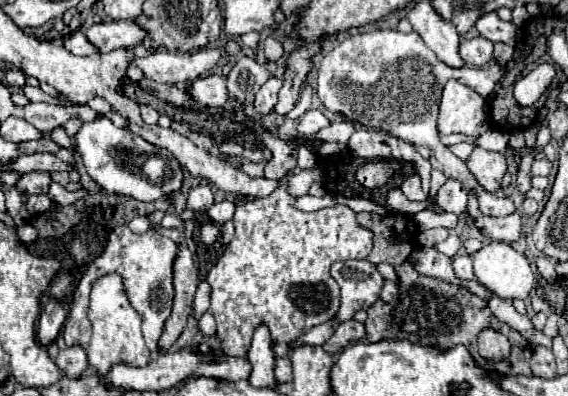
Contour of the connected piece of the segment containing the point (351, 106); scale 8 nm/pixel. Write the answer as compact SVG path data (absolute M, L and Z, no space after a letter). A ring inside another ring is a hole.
M366 30L348 36L340 46L330 50L318 66L316 94L320 102L332 114L340 116L346 122L362 124L372 130L384 130L404 142L426 146L432 156L432 168L442 170L448 178L456 178L464 184L466 190L474 188L480 200L480 212L484 216L506 216L516 208L510 198L488 194L474 182L466 164L456 158L438 138L436 116L444 84L450 78L466 82L482 98L490 100L494 86L504 76L500 64L490 64L482 68L450 68L440 62L434 52L424 44L418 32L402 34L398 30Z

